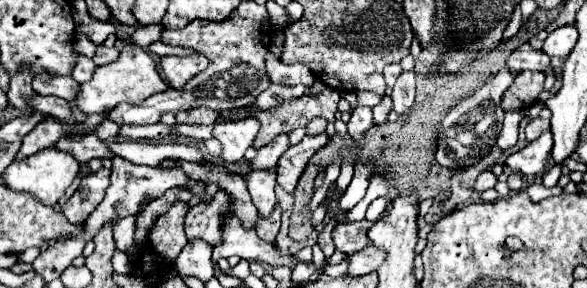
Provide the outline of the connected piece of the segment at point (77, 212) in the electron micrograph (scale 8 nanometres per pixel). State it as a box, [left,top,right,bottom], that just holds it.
[62,167,110,223]

